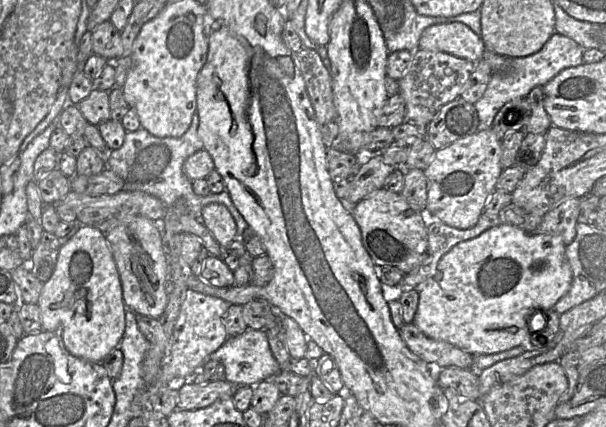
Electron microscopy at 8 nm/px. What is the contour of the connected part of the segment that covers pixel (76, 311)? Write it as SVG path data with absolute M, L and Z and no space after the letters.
M83 225L69 240L62 243L54 271L50 279L43 284L37 304L43 331L59 332L65 348L73 356L102 363L105 357L119 346L125 331L127 308L123 301L121 280L113 254L101 231Z

